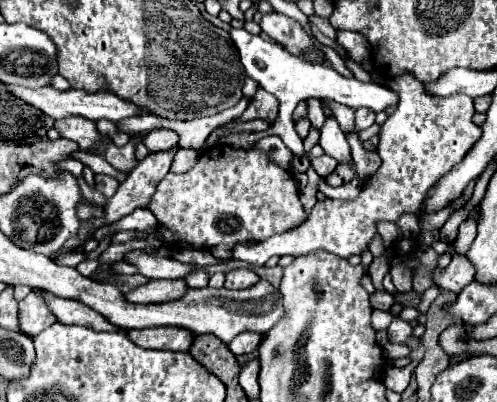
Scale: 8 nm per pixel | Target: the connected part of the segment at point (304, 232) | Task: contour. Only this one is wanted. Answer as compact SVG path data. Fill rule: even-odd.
M412 72L388 78L386 84L400 92L400 106L388 116L380 132L378 154L382 166L378 172L362 184L362 192L356 200L332 200L326 198L318 202L304 226L264 240L264 244L232 248L232 258L250 262L254 266L264 266L272 256L304 256L316 250L326 250L348 258L350 254L362 254L372 236L376 234L376 222L388 220L396 222L404 212L418 212L430 184L436 184L454 164L458 164L468 148L478 140L480 126L474 124L474 102L470 96L448 96L448 100L436 100L434 96L424 96L422 84Z

